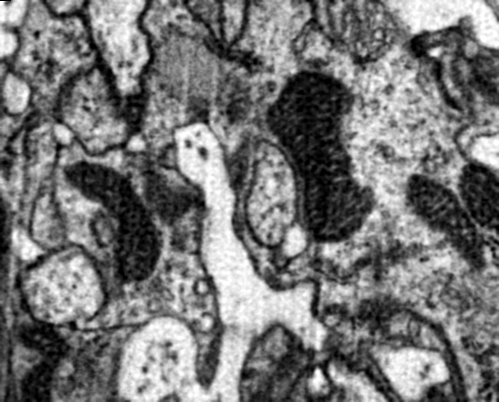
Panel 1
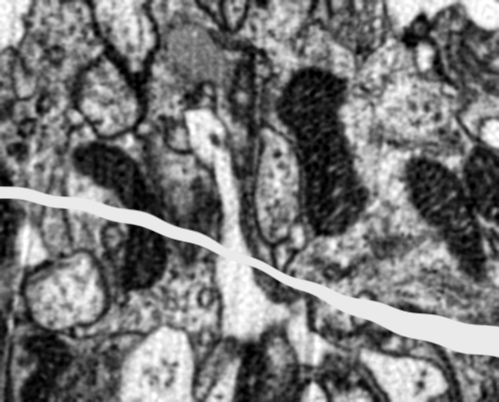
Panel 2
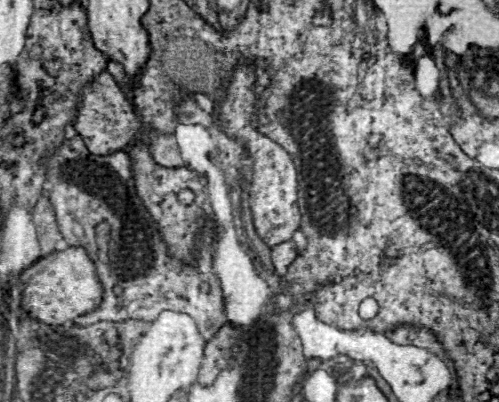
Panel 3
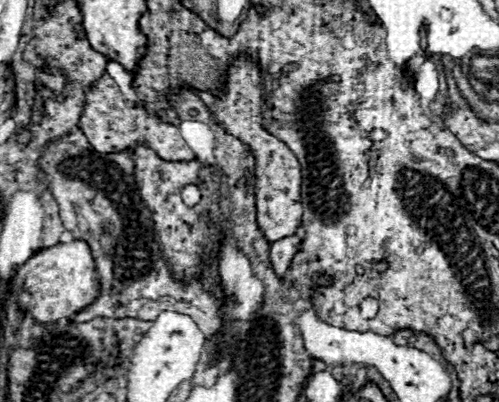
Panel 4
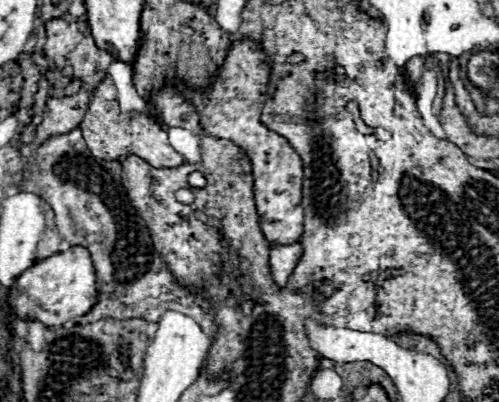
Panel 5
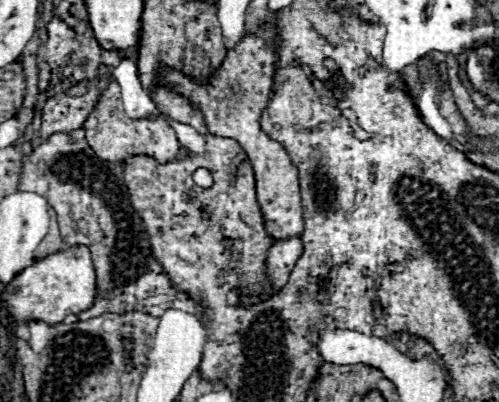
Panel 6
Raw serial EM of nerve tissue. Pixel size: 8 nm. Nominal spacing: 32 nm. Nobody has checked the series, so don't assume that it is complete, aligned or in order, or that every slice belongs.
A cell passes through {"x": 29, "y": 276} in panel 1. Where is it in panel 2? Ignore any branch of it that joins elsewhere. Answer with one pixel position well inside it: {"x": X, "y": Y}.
{"x": 66, "y": 292}

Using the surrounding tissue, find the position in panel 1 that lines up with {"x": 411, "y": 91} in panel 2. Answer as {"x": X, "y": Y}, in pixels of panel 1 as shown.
{"x": 409, "y": 107}

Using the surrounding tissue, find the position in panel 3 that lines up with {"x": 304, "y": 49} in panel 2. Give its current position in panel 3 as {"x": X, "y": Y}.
{"x": 305, "y": 54}

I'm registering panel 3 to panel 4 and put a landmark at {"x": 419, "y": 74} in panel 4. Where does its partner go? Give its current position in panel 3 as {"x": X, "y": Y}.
{"x": 419, "y": 72}

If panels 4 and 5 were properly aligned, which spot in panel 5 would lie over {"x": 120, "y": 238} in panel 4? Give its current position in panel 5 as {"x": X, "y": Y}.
{"x": 117, "y": 239}

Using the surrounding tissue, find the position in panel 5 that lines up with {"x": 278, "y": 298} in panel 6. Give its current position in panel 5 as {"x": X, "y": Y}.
{"x": 278, "y": 301}

